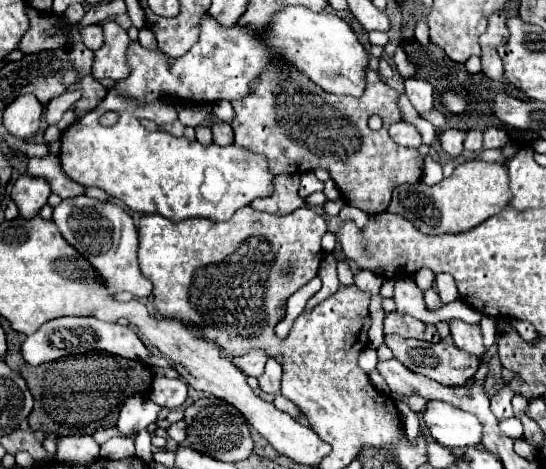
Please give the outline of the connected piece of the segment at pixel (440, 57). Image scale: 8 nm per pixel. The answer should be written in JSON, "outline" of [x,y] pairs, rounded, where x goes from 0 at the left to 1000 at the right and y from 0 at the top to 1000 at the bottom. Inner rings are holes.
{"outline":[[[762,85],[758,90],[747,90],[740,94],[740,107],[747,111],[747,124],[758,132],[762,141],[762,158],[758,166],[769,166],[769,171],[780,171],[795,183],[795,213],[799,213],[799,230],[810,235],[810,200],[813,196],[832,196],[832,200],[842,200],[857,213],[857,230],[850,235],[850,243],[842,247],[828,247],[824,252],[824,273],[842,273],[842,277],[864,277],[864,273],[875,273],[875,277],[890,277],[894,269],[901,264],[912,264],[905,243],[901,243],[901,205],[905,196],[912,196],[916,190],[927,192],[936,205],[952,209],[954,213],[965,213],[967,207],[951,190],[934,179],[916,179],[914,175],[901,175],[894,171],[883,154],[879,158],[857,158],[850,136],[835,136],[828,132],[817,111],[795,94],[784,94],[784,98],[769,98]],[[897,205],[897,209],[894,209]]]}

